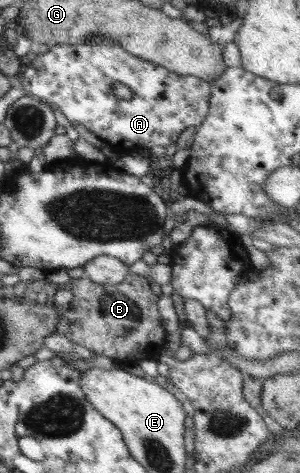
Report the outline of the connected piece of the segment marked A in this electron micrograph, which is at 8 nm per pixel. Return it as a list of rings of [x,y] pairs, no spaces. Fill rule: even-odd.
[[[103,35],[93,36],[85,43],[57,44],[43,54],[34,51],[25,61],[17,80],[23,86],[25,96],[47,104],[54,112],[61,110],[69,122],[83,124],[109,146],[123,146],[124,153],[139,152],[153,146],[166,147],[175,143],[183,130],[191,126],[199,128],[208,112],[211,94],[211,85],[205,80],[177,74],[164,66],[136,57]],[[115,82],[125,84],[133,92],[133,97],[127,100],[118,98],[111,91]]]

